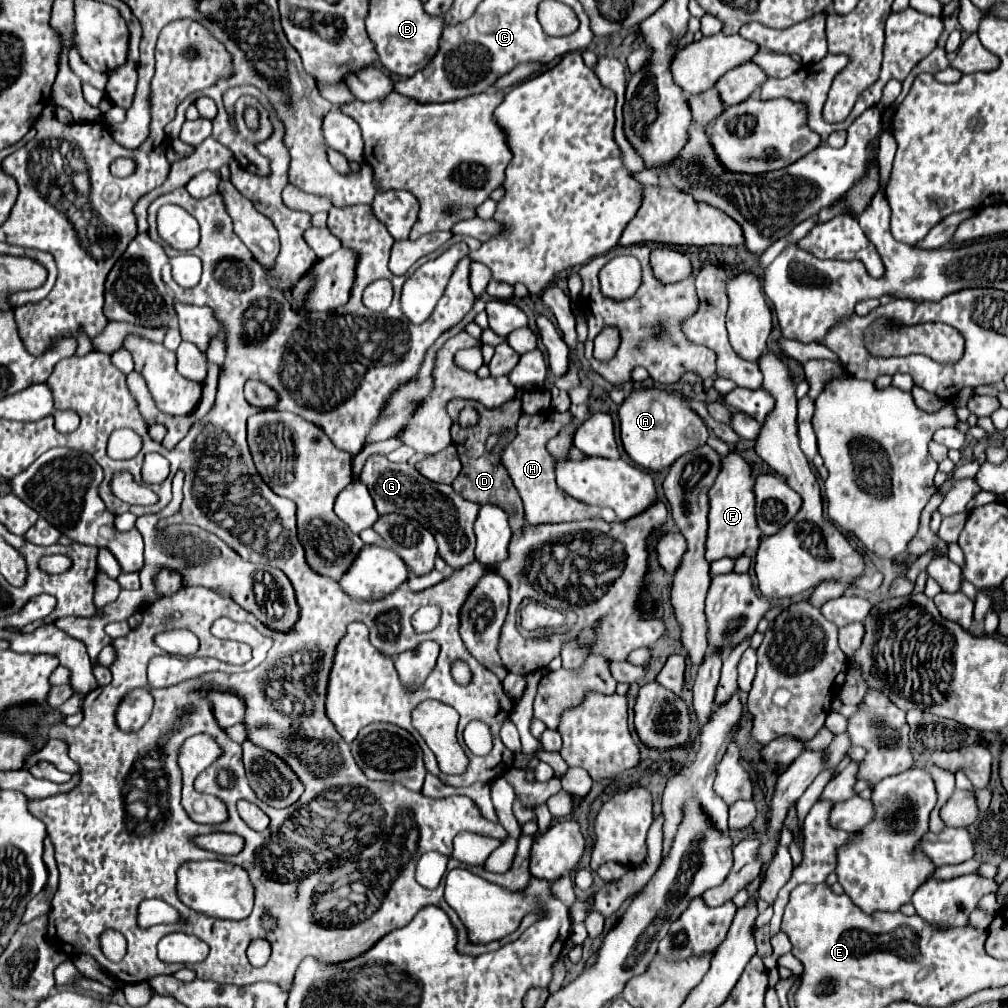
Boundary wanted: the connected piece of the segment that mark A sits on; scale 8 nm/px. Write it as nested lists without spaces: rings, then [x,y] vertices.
[[[635,390],[621,404],[619,420],[625,452],[637,466],[651,472],[667,472],[679,456],[707,444],[709,438],[709,430],[703,420],[693,410],[689,410],[687,400],[675,392]]]

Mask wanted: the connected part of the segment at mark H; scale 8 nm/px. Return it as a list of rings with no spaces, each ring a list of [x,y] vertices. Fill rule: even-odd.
[[[557,410],[539,412],[535,416],[521,414],[517,422],[515,438],[501,450],[501,464],[507,468],[521,500],[525,506],[525,520],[529,524],[541,524],[541,522],[571,522],[571,520],[585,520],[585,518],[605,518],[607,522],[615,520],[615,512],[609,508],[595,508],[587,506],[569,494],[565,494],[555,484],[555,472],[553,472],[553,458],[549,456],[545,444],[557,436],[557,432],[573,418],[569,412],[561,414]]]

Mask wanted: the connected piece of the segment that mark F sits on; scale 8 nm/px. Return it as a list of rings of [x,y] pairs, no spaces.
[[[731,452],[723,458],[723,472],[719,472],[713,488],[709,490],[709,534],[705,544],[707,562],[721,558],[737,560],[745,554],[749,544],[757,544],[759,528],[755,518],[755,496],[753,496],[753,478],[749,464],[737,454]]]

